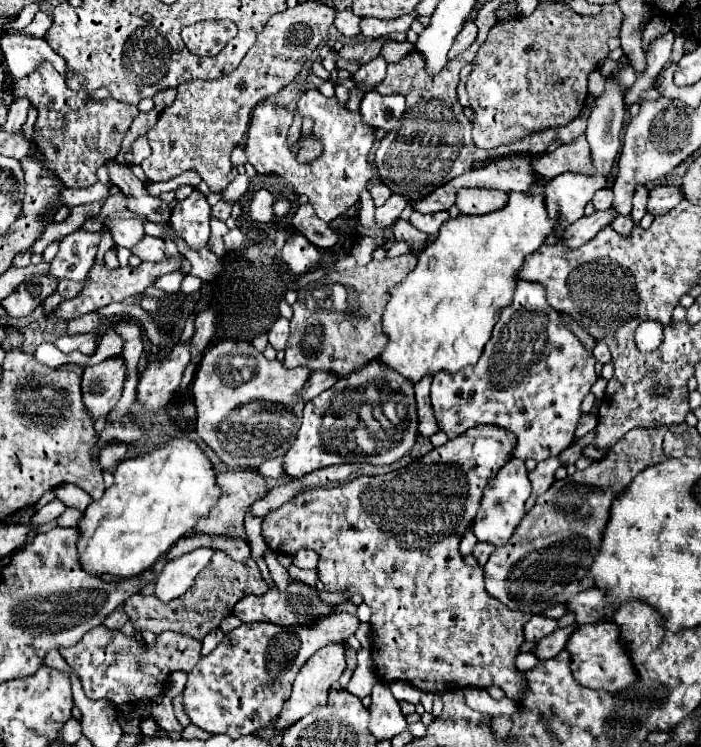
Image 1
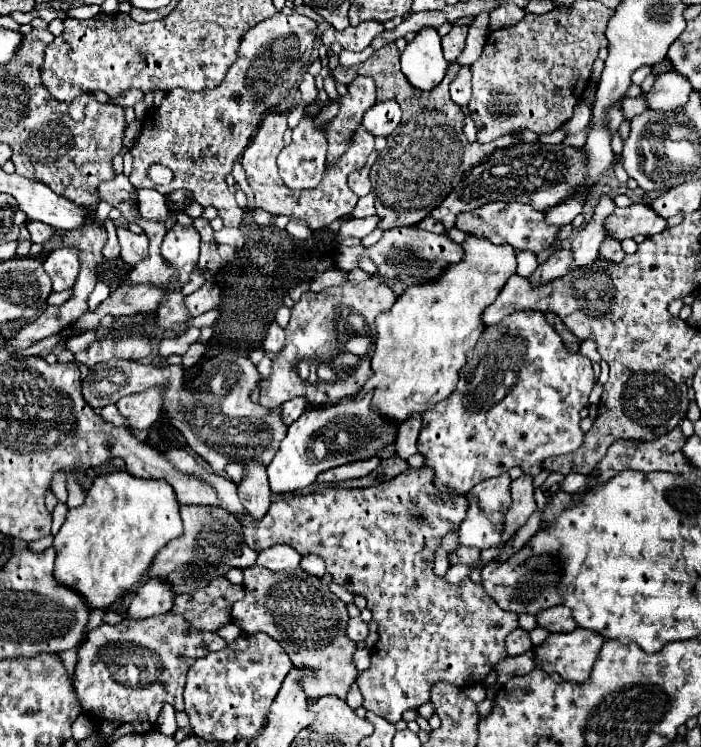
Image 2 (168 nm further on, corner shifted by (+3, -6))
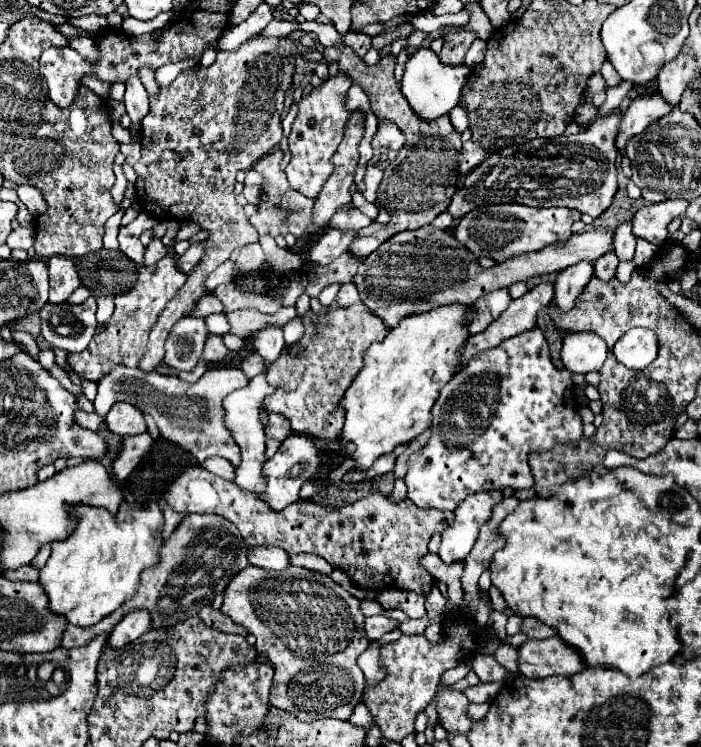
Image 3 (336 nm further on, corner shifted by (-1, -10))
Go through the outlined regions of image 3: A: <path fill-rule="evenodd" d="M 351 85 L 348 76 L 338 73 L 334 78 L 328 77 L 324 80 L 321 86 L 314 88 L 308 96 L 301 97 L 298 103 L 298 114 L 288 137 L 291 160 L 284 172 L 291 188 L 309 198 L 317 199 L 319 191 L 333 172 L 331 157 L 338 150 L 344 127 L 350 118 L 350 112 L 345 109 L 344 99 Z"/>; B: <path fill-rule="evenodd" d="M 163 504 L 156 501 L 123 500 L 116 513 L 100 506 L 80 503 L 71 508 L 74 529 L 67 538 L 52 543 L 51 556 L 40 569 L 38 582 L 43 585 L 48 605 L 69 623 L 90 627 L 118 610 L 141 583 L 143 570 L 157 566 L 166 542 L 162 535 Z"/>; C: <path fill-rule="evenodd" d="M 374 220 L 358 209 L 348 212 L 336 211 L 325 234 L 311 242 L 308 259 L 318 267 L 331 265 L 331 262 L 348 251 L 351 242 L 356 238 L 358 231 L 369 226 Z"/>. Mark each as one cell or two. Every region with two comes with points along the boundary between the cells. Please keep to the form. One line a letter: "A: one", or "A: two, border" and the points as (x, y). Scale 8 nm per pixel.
A: one
B: one
C: two, border (329, 228), (343, 230), (357, 231)

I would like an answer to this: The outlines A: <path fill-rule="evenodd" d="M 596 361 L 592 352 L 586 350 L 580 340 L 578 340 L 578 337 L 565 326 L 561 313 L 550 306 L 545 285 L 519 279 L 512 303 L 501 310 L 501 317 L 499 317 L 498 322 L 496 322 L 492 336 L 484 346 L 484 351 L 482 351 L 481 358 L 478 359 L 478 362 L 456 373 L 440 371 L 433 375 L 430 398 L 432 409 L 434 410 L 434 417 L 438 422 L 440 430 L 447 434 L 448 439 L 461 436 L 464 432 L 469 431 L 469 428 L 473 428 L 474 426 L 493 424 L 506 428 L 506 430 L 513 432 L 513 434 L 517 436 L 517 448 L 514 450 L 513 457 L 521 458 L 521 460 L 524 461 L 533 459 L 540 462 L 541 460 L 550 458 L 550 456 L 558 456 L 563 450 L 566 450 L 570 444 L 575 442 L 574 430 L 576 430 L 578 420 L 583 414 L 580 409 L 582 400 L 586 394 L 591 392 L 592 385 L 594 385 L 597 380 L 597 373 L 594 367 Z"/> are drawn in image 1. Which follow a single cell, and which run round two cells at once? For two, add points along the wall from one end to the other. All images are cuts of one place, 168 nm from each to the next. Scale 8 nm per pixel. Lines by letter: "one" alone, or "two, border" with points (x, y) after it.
A: one

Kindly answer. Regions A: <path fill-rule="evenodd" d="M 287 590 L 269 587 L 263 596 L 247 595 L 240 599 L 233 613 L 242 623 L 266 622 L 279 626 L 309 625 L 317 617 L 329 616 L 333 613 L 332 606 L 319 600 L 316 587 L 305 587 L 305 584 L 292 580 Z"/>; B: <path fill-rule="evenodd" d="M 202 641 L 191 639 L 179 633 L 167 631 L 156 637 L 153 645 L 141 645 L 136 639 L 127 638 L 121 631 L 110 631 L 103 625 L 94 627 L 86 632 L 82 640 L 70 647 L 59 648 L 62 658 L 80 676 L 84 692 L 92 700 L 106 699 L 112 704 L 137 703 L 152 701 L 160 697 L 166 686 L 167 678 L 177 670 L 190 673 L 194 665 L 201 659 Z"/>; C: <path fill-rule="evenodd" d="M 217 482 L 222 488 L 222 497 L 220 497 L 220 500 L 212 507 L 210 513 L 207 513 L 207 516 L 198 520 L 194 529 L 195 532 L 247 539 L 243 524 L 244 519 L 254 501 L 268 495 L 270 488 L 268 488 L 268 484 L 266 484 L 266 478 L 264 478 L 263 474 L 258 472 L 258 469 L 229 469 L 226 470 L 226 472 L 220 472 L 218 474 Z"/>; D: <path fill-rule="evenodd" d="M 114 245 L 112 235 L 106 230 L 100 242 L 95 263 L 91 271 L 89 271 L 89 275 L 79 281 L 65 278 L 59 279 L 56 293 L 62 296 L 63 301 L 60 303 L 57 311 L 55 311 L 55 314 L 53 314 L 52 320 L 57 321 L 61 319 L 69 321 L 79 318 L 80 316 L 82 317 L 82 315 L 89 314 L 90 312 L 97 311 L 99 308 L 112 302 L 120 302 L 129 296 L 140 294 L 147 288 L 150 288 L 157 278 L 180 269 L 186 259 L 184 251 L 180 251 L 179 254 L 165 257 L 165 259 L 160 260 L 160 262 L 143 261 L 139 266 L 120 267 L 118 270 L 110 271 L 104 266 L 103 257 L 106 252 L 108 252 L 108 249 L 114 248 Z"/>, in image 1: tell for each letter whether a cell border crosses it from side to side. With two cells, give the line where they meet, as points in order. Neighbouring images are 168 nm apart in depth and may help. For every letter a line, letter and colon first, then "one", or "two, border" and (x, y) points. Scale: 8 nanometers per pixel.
A: one
B: one
C: one
D: two, border (89, 275), (84, 287), (76, 295), (63, 299)

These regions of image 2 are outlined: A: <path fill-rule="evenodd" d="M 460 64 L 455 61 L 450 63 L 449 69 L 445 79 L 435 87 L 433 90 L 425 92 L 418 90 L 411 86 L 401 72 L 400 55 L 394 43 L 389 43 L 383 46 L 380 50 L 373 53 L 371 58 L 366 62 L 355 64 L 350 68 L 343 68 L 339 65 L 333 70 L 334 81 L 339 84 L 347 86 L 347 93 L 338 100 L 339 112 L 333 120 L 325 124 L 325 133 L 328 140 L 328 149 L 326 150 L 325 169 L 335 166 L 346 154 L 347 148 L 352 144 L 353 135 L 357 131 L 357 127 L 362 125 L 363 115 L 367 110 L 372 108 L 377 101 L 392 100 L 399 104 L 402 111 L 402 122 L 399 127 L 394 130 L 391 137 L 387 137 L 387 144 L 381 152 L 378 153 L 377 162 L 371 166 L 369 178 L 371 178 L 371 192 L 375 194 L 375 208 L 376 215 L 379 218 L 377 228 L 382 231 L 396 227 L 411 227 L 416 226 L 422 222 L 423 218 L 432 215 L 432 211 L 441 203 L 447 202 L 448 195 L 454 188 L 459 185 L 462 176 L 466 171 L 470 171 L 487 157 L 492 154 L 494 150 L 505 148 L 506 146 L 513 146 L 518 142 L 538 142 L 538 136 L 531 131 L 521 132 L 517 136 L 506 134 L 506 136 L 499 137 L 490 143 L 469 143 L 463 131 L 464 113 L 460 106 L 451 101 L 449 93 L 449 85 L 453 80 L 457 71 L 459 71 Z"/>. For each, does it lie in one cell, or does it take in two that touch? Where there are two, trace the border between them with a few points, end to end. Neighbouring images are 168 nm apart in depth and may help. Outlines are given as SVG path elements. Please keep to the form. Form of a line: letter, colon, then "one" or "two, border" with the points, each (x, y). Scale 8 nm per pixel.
A: two, border (347, 86), (358, 75), (367, 75), (374, 81), (375, 97), (377, 100)

